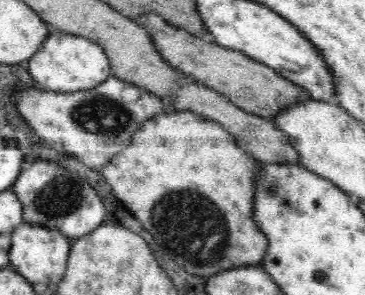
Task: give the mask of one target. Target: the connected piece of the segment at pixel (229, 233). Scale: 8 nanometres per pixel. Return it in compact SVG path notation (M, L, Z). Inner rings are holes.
M166 110L151 121L143 123L143 127L135 131L131 145L125 147L125 151L111 163L101 167L101 173L111 185L115 197L125 203L125 207L141 221L143 227L155 237L155 241L163 249L173 251L175 257L181 257L181 265L185 271L197 277L209 277L237 267L262 267L260 264L269 242L253 220L259 161L237 146L233 135L220 123L189 110Z

